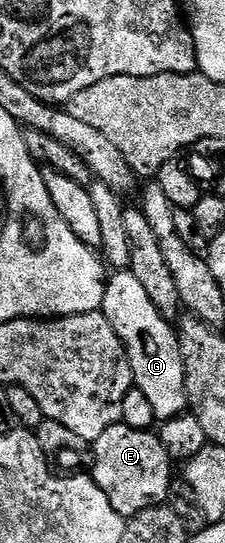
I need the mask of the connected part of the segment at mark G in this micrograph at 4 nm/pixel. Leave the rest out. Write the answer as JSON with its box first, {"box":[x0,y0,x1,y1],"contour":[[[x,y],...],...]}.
{"box":[104,270,189,422],"contour":[[[116,270],[107,277],[104,285],[104,317],[114,326],[114,334],[128,350],[132,367],[133,385],[146,394],[157,421],[163,422],[183,416],[189,411],[188,395],[184,385],[184,367],[180,342],[175,327],[158,314],[154,302],[150,302],[145,288],[134,278],[130,270]]]}

